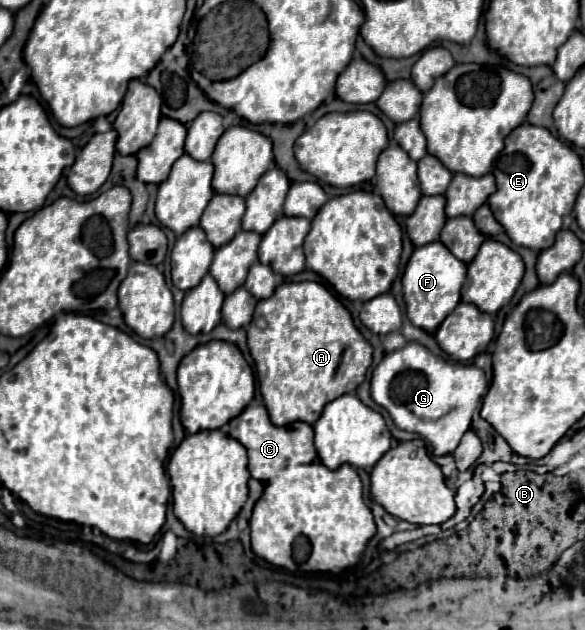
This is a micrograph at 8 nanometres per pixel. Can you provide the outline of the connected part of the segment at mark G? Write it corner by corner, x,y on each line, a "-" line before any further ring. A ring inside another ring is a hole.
408,342
404,348
386,354
374,368
370,390
374,402
388,410
400,430
420,434
432,446
434,456
446,456
458,448
460,438
470,428
472,414
488,384
484,372
474,364
450,362
434,356
418,342

